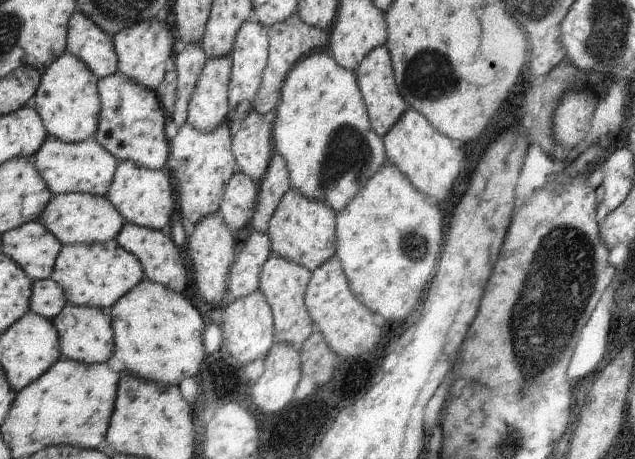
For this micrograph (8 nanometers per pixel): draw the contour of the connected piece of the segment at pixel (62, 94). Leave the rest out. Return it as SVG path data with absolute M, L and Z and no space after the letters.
M68 51L43 70L40 88L31 105L40 113L51 137L61 138L61 141L66 142L82 142L96 135L102 106L99 83L100 77L80 57Z

